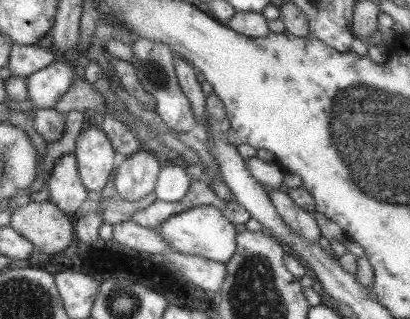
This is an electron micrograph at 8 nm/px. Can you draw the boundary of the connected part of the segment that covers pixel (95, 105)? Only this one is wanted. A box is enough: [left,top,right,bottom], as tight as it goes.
[54,73,105,114]

